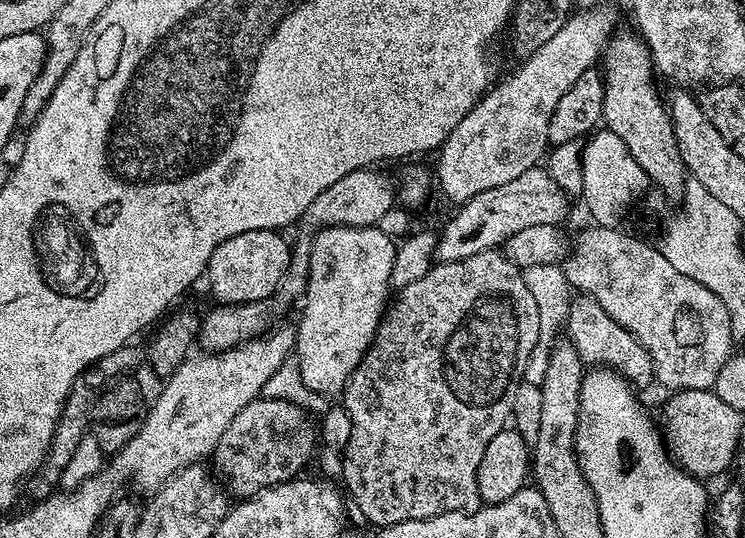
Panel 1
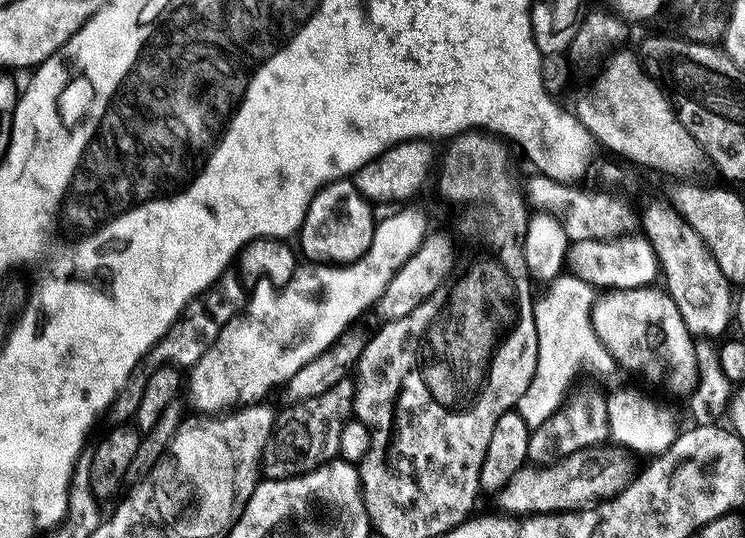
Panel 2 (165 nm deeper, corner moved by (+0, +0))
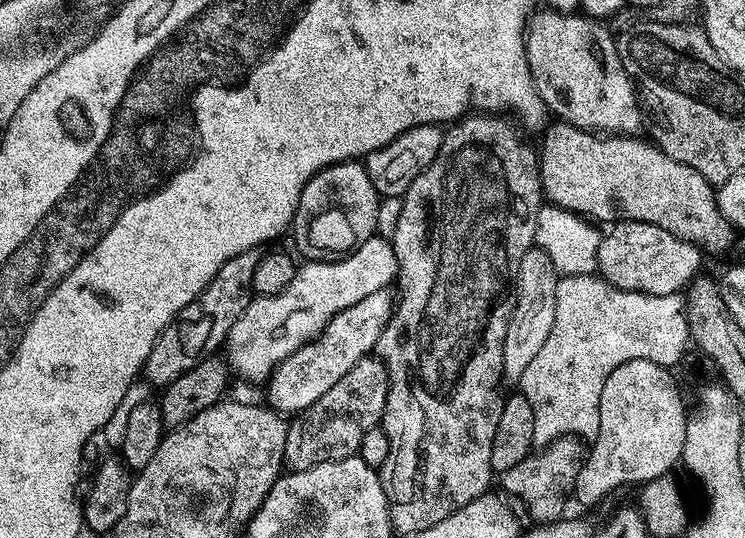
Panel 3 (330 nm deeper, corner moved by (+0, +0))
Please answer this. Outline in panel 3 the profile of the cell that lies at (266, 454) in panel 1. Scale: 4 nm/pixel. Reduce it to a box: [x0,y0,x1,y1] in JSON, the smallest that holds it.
[284,355,388,472]

